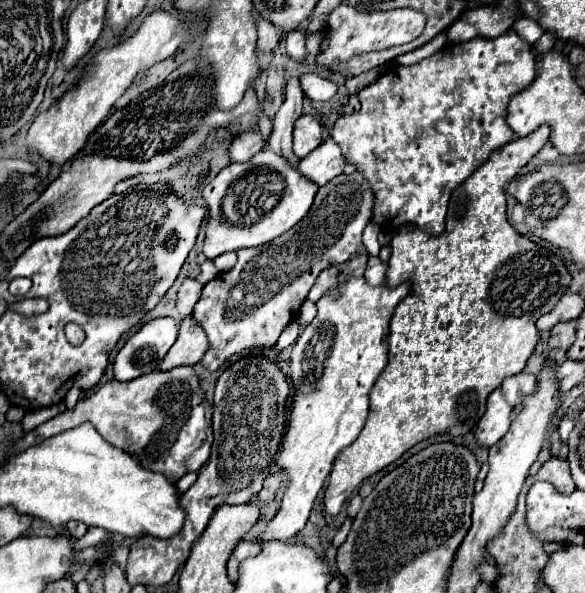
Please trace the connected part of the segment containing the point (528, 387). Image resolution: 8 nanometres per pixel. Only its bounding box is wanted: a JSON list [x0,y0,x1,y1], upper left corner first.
[501,374,537,408]

